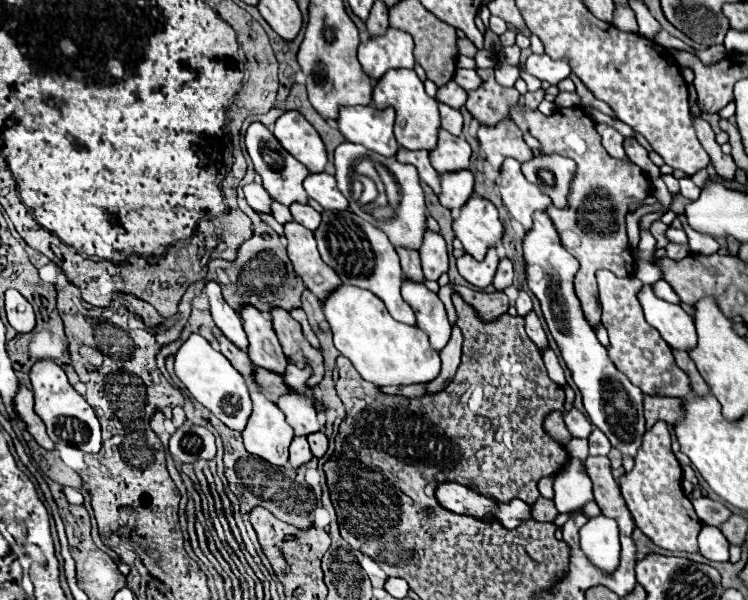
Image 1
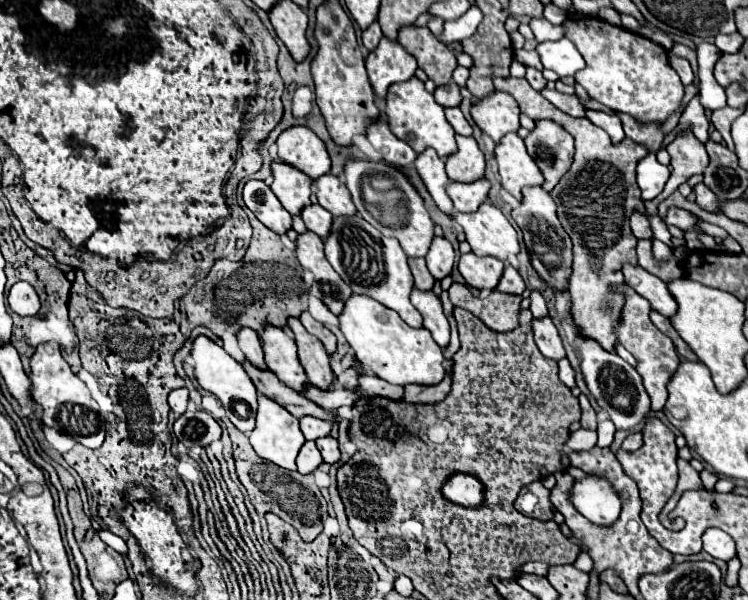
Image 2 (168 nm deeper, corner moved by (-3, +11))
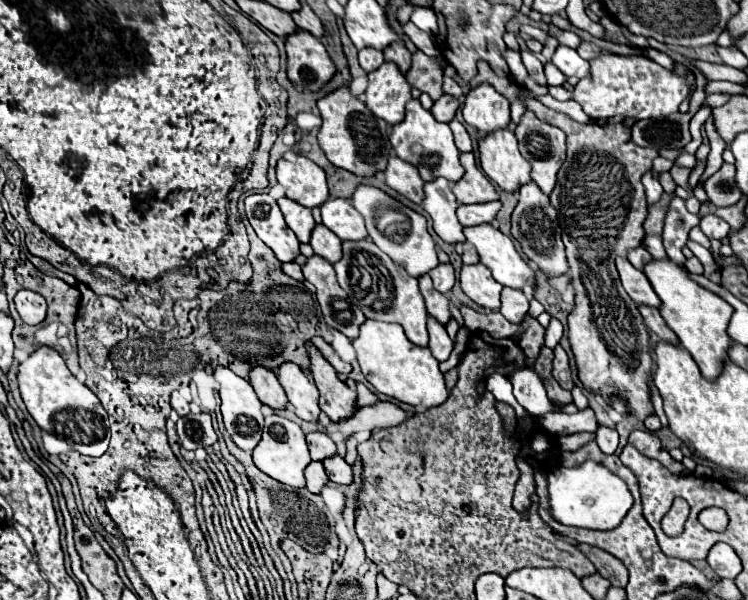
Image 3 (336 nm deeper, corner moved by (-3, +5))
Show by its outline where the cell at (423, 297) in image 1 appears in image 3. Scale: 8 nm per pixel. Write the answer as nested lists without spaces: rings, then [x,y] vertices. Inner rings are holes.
[[[429,317],[427,329],[429,329],[429,337],[431,337],[429,349],[431,349],[433,357],[435,357],[437,361],[447,361],[449,355],[451,355],[451,351],[453,351],[453,341],[451,341],[451,337],[447,335],[445,327],[439,327],[439,323],[435,323],[435,319]]]

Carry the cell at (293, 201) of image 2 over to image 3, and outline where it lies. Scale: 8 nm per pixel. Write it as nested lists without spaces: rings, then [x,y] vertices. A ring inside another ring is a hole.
[[[281,197],[277,203],[279,203],[279,207],[281,207],[283,215],[285,215],[285,221],[287,221],[289,229],[297,235],[297,239],[301,243],[309,243],[311,231],[315,227],[311,211],[307,211],[305,207],[299,207],[297,203],[291,203],[287,197]]]

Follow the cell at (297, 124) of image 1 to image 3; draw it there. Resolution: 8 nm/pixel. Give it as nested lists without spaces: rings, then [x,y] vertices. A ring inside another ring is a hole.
[[[297,155],[295,163],[281,159],[277,163],[277,181],[285,187],[285,195],[307,207],[321,207],[329,199],[327,179],[321,167],[307,161],[303,155]]]

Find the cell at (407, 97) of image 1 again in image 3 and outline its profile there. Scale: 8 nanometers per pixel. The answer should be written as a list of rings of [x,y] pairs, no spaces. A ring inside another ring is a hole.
[[[411,99],[407,103],[405,121],[393,127],[393,133],[389,139],[395,149],[395,155],[399,159],[411,163],[413,167],[417,167],[417,171],[425,183],[429,183],[437,177],[445,177],[447,181],[455,183],[465,173],[465,169],[459,163],[459,149],[453,143],[453,135],[451,135],[449,125],[435,121],[431,111],[425,111],[417,99]]]

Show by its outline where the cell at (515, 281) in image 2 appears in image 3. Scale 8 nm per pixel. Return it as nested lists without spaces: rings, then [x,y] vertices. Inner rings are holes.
[[[505,287],[501,291],[501,309],[503,317],[511,323],[523,323],[527,311],[529,311],[529,299],[523,295],[523,291],[515,291],[511,287]]]

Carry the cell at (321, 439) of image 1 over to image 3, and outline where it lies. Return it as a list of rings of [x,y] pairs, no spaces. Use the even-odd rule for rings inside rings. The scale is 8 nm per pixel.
[[[335,455],[335,459],[323,461],[323,465],[325,465],[325,471],[333,483],[339,483],[339,485],[351,485],[353,483],[351,465],[347,465],[345,459],[341,459],[339,455]]]

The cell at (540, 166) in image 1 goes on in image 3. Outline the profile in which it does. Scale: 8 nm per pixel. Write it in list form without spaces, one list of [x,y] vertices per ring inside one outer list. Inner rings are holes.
[[[525,111],[515,127],[515,135],[521,155],[531,163],[531,179],[549,195],[555,187],[555,175],[565,161],[565,133]]]

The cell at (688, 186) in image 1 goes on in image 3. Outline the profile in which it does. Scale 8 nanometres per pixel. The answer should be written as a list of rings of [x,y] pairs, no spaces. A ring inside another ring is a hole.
[[[709,213],[707,217],[703,217],[701,223],[699,223],[699,227],[701,227],[701,231],[703,231],[709,239],[717,239],[717,241],[725,239],[725,237],[727,237],[727,231],[731,229],[723,219],[715,217],[713,213]]]

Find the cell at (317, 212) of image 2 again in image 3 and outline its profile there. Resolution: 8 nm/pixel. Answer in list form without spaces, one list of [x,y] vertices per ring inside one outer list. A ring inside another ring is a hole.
[[[317,225],[313,235],[311,235],[311,247],[315,251],[315,255],[327,259],[329,263],[337,263],[343,257],[341,251],[341,239],[337,235],[331,235],[331,231],[327,231],[327,227]]]

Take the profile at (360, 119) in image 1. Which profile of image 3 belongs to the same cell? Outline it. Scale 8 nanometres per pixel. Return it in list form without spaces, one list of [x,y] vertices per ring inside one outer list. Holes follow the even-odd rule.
[[[391,157],[385,169],[385,183],[407,197],[409,201],[421,205],[423,203],[423,181],[419,179],[419,173],[409,165],[403,163],[399,157]]]

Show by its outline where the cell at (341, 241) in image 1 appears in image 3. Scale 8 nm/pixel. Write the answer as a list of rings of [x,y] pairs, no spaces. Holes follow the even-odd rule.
[[[371,239],[359,241],[359,243],[343,243],[343,259],[333,265],[337,271],[337,281],[351,299],[353,305],[357,305],[367,319],[383,321],[383,323],[399,323],[405,329],[405,335],[411,343],[419,347],[429,345],[427,335],[427,309],[423,295],[419,291],[417,279],[411,279],[403,267],[395,267],[391,263],[391,257],[383,253]]]

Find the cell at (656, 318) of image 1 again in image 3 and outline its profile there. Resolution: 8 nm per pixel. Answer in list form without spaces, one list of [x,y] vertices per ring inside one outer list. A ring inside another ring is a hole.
[[[617,257],[615,265],[617,265],[617,271],[619,271],[619,277],[621,277],[625,291],[629,293],[629,297],[635,303],[647,303],[647,305],[653,305],[653,307],[659,305],[659,297],[655,295],[651,283],[643,275],[643,271],[635,269],[625,257]]]

